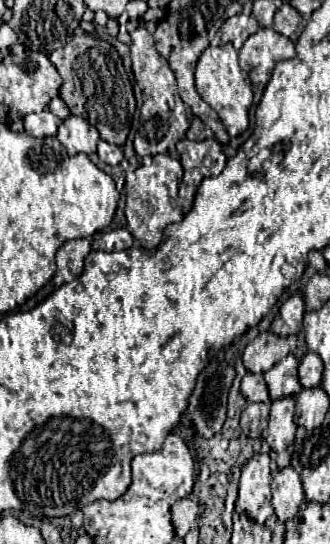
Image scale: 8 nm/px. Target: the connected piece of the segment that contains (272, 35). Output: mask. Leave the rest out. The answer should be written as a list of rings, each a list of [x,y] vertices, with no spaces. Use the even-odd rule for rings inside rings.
[[[258,29],[246,39],[238,57],[242,69],[250,75],[254,85],[266,85],[272,77],[276,63],[292,59],[294,45],[288,37],[282,37],[274,29]]]

